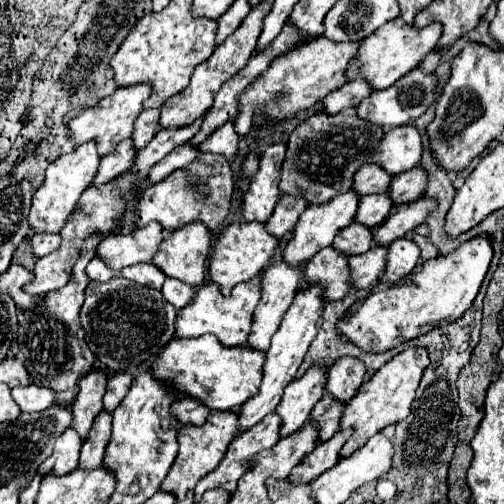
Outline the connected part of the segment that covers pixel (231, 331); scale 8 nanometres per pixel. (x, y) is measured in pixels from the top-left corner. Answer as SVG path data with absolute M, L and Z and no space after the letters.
M247 281L233 287L231 295L221 295L215 283L205 283L197 289L195 299L177 311L179 319L175 323L177 337L199 337L205 333L213 333L225 347L239 347L247 341L251 329L253 309L259 303L259 283Z

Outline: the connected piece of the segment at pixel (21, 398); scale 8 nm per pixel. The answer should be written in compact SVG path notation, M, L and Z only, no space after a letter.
M35 385L15 387L11 395L23 413L39 413L55 403L55 393L51 389L41 389Z

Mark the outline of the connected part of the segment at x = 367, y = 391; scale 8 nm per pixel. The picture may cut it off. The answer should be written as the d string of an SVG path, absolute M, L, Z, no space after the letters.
M411 347L395 355L387 365L383 365L369 381L365 381L357 395L345 403L345 411L341 417L339 429L353 429L353 435L341 449L341 457L349 457L353 451L363 447L375 433L383 427L399 423L411 411L411 403L415 399L415 391L421 381L421 373L429 365L429 355L423 347Z

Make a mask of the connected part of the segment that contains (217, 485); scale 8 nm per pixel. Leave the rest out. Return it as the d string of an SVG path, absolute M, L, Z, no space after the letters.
M271 413L271 415L267 415L263 421L259 421L255 427L251 427L251 429L243 431L239 437L235 437L235 439L229 443L229 447L227 447L227 451L225 451L225 457L221 459L217 471L207 473L207 477L203 477L203 479L197 483L197 487L195 487L195 503L199 503L199 499L203 497L203 493L209 491L209 489L223 489L223 491L227 491L229 495L233 495L233 493L235 493L235 487L237 487L237 481L239 481L239 477L247 471L251 459L255 459L255 455L257 455L259 451L269 449L269 447L273 447L273 445L279 441L279 423L281 423L281 419L279 419L275 413Z

